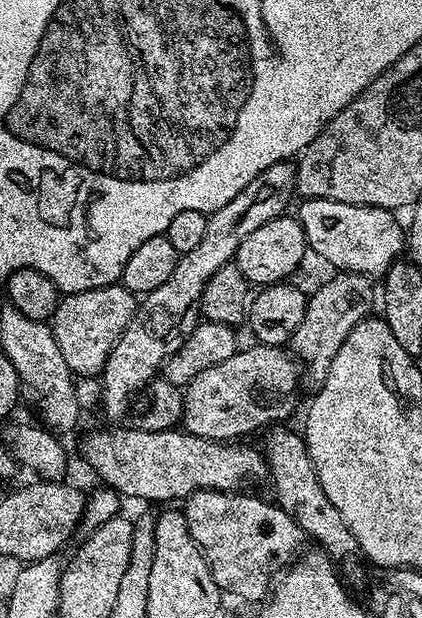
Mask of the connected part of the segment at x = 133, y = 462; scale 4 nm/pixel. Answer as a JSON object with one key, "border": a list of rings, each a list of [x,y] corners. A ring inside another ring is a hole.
{"border":[[[179,427],[165,431],[126,428],[103,429],[89,434],[83,441],[83,457],[88,467],[120,498],[140,497],[143,501],[171,503],[174,497],[186,499],[202,489],[230,493],[268,480],[267,460],[258,448],[243,445],[247,443],[206,441]]]}

